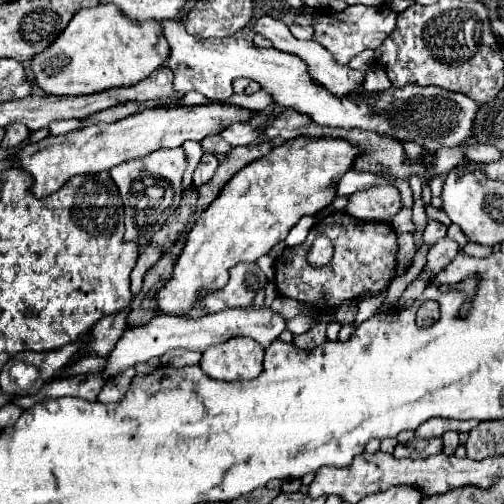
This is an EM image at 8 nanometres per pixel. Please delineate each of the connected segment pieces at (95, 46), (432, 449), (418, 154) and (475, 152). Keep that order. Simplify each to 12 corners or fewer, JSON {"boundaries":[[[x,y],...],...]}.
{"boundaries":[[[81,8],[31,60],[45,94],[145,80],[169,56],[157,20]],[[441,438],[397,444],[395,458],[427,458],[439,454]],[[403,142],[405,154],[412,162],[420,162],[423,148],[413,142]],[[489,144],[465,148],[473,162],[497,162],[501,150]]]}

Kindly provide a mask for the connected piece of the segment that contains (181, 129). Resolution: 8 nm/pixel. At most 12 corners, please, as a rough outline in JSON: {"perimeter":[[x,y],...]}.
{"perimeter":[[219,102],[143,110],[25,144],[7,160],[45,198],[249,110]]}

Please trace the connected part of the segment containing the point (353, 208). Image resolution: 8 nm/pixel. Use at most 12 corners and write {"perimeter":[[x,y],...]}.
{"perimeter":[[381,180],[355,192],[345,208],[359,220],[391,222],[399,190]]}

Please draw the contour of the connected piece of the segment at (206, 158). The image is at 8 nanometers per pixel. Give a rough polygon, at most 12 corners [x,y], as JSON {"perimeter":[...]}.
{"perimeter":[[203,154],[193,174],[193,184],[209,182],[219,160]]}

